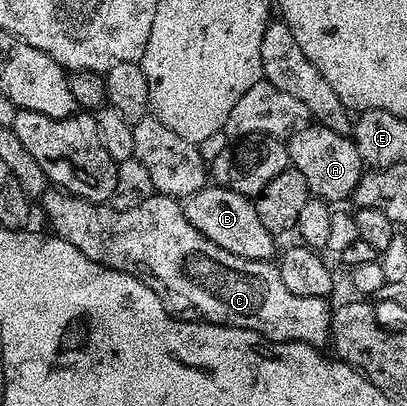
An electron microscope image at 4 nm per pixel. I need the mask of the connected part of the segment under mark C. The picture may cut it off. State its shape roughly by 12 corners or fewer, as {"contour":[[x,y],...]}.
{"contour":[[47,189],[52,234],[170,313],[330,342],[328,298],[219,249],[155,193],[120,211]]}

